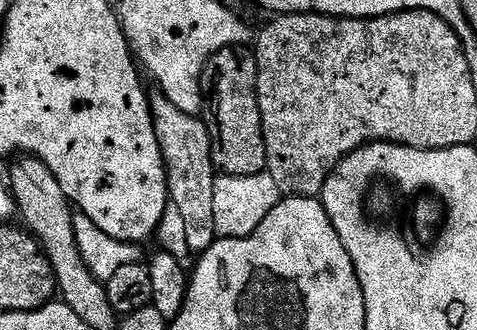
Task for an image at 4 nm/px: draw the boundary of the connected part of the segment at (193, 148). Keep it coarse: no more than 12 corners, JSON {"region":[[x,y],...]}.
{"region":[[159,92],[152,123],[171,205],[199,256],[214,228],[213,131]]}

